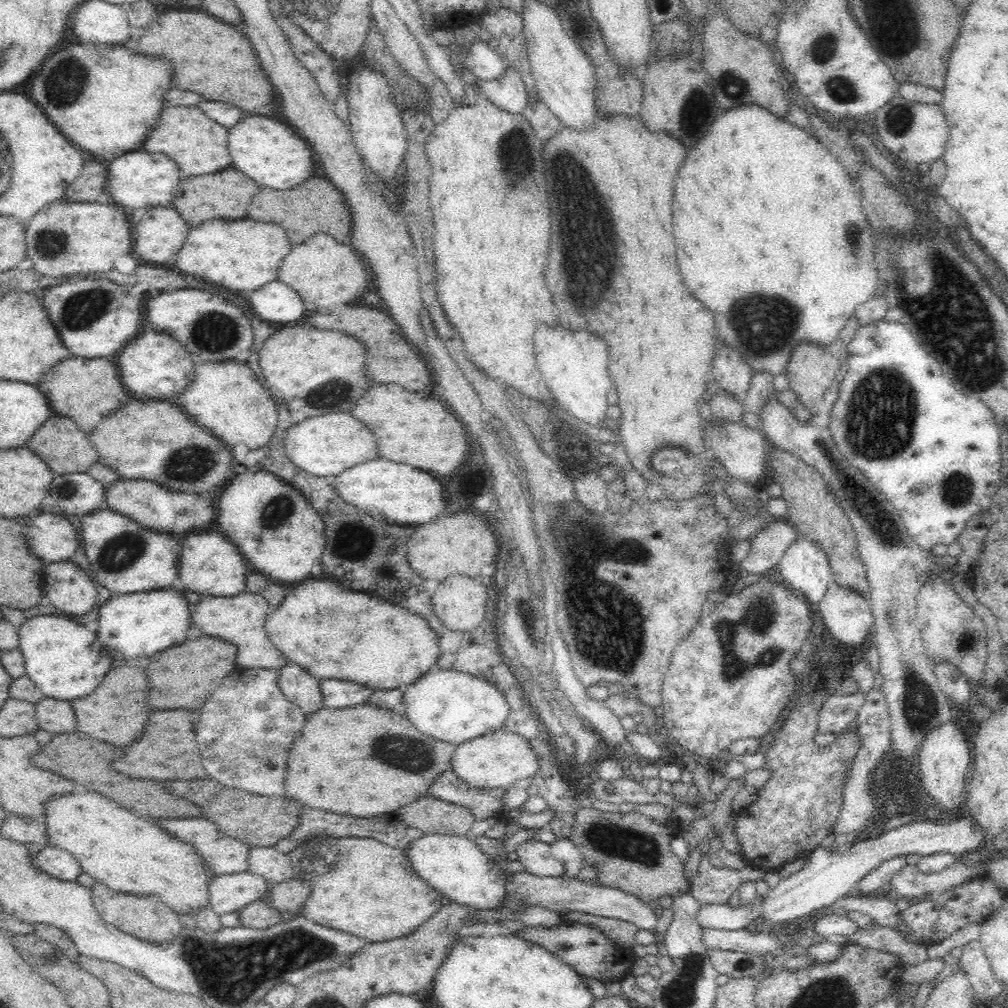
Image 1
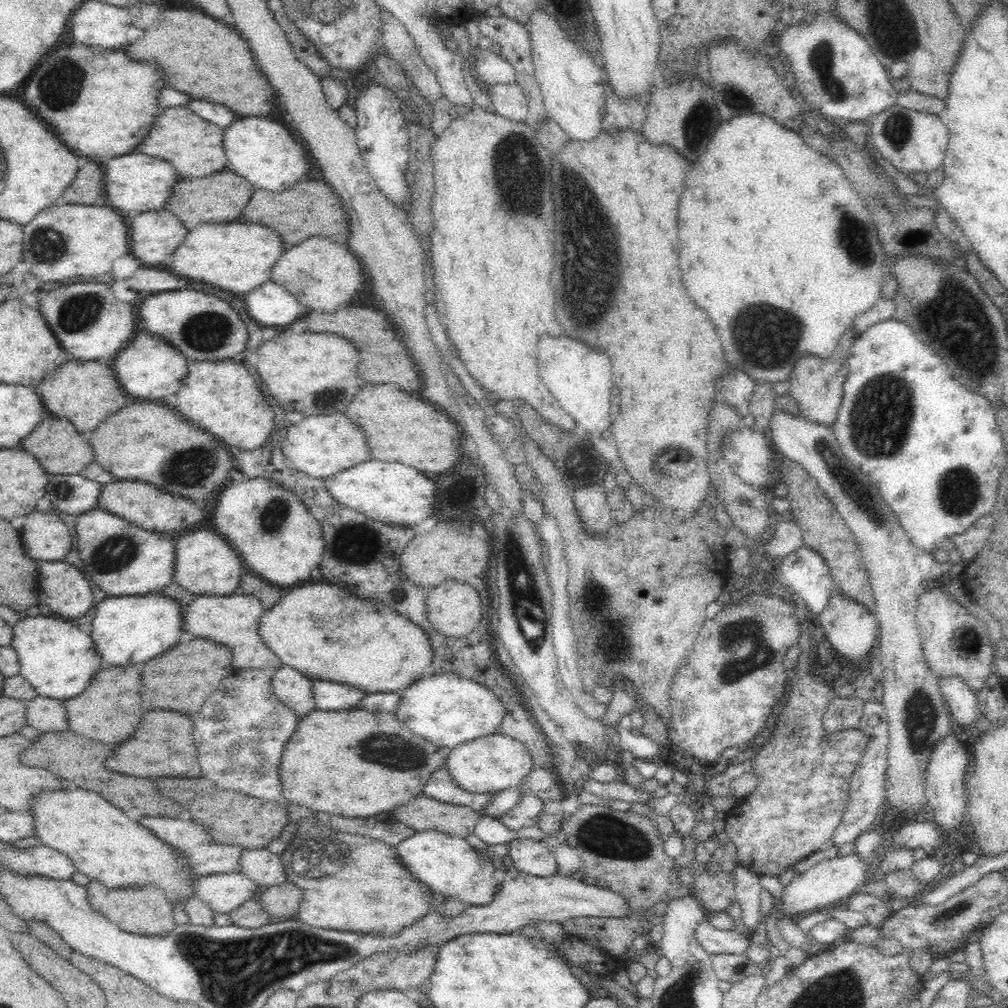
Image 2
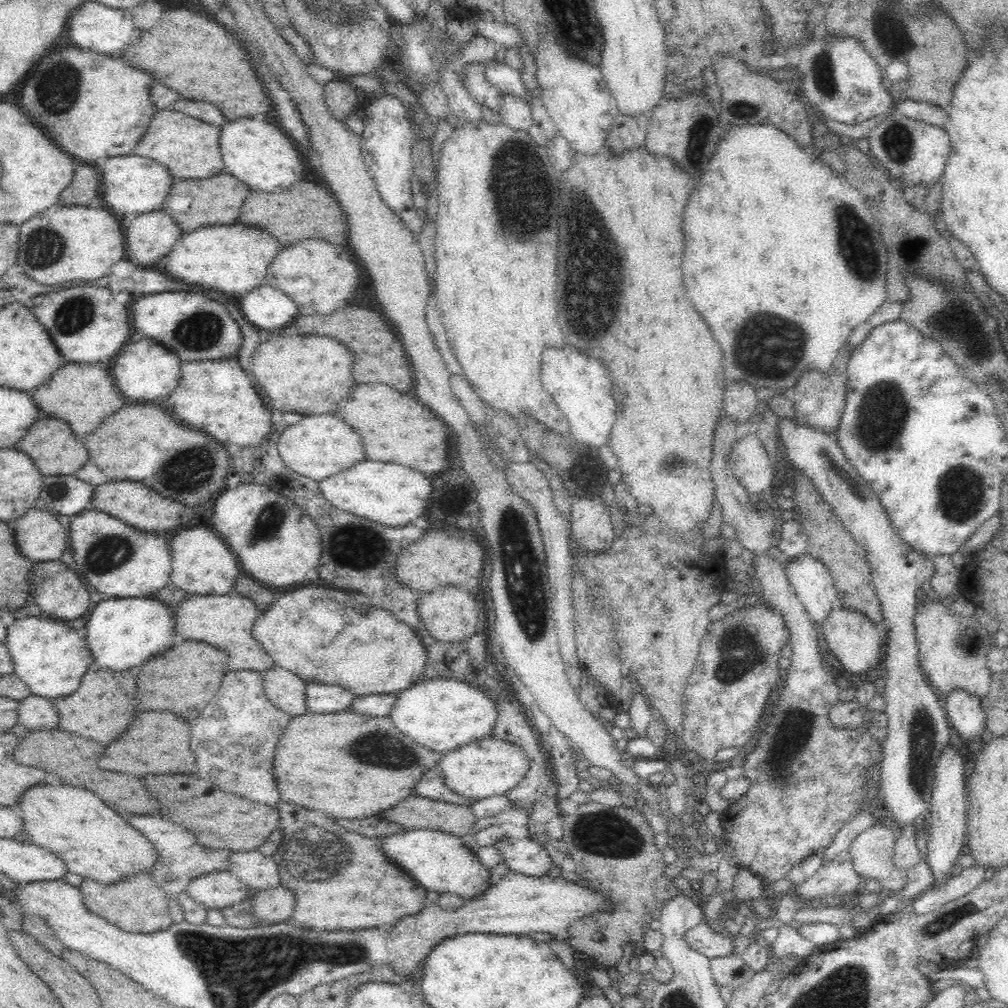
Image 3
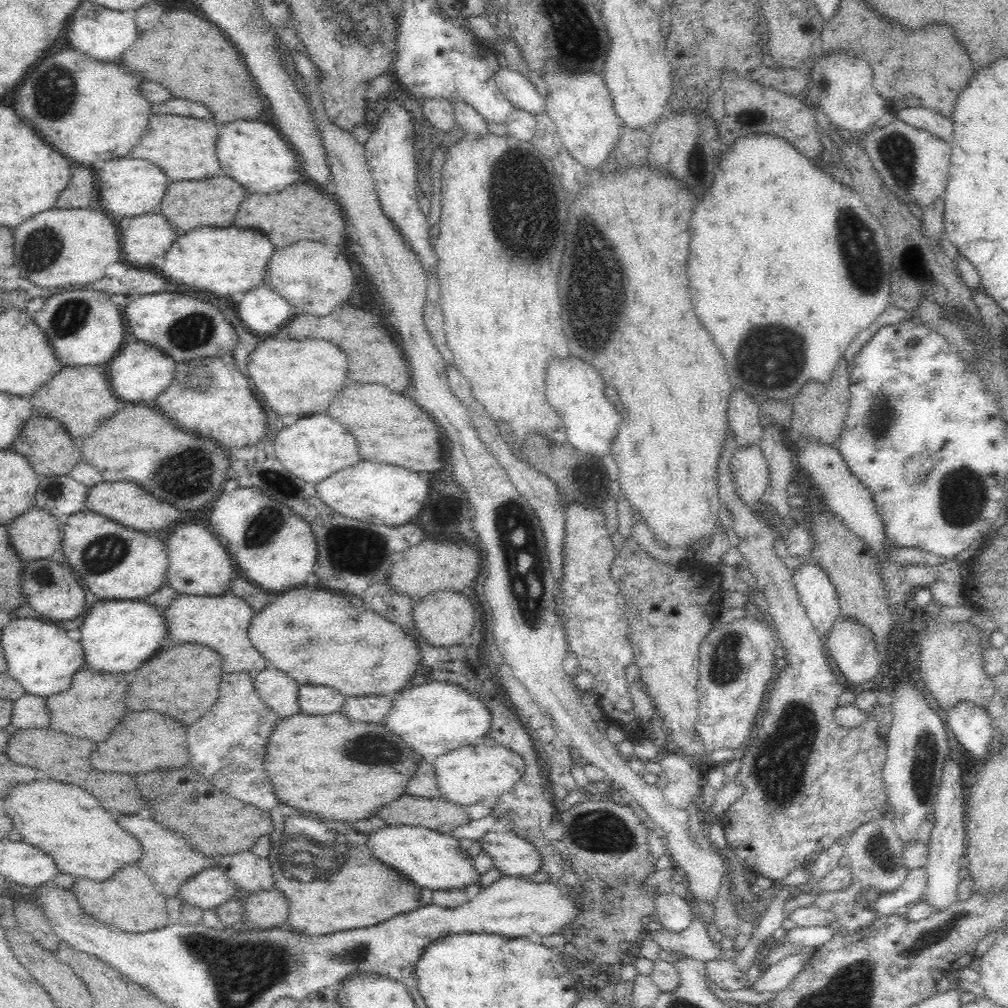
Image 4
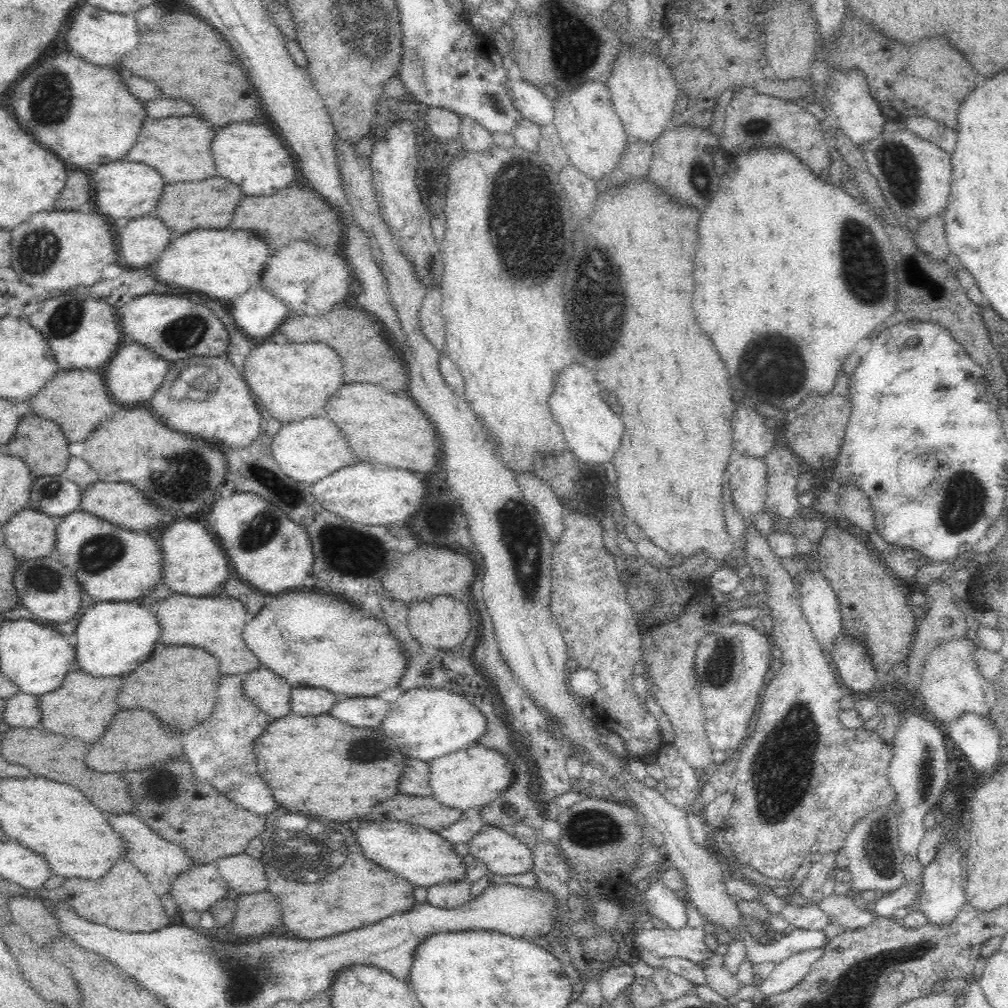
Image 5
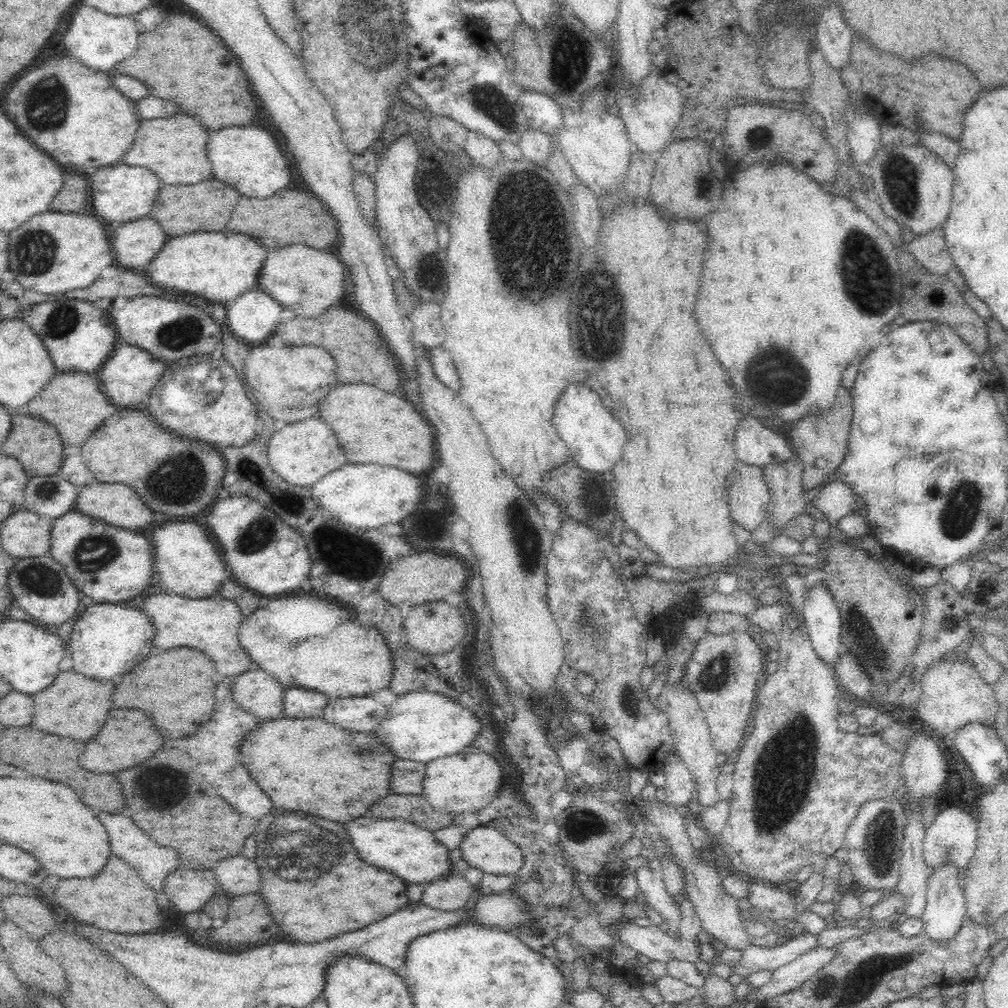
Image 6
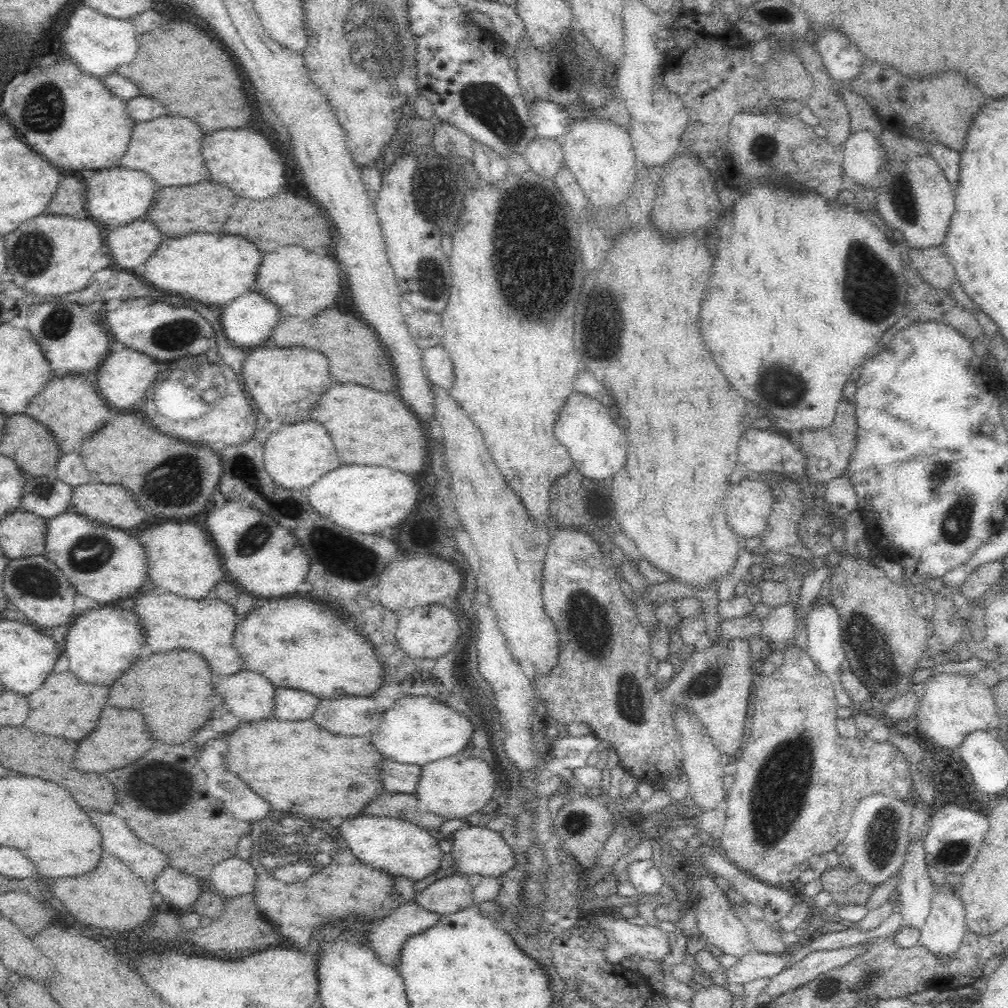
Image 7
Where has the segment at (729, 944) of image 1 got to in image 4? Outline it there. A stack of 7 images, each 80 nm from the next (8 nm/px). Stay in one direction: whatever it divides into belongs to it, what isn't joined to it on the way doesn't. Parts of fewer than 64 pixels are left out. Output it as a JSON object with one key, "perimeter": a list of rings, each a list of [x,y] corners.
{"perimeter":[[[694,911],[688,928],[680,932],[672,932],[665,928],[654,931],[645,929],[642,938],[655,942],[659,950],[664,952],[684,954],[686,957],[705,963],[723,957],[720,943],[708,938],[707,925]]]}

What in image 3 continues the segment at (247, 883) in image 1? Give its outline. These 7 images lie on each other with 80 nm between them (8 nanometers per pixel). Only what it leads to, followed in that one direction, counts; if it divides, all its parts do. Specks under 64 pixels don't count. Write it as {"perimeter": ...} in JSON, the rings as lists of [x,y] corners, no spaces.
{"perimeter":[[[227,870],[197,876],[189,882],[184,892],[207,909],[232,906],[253,893],[242,879],[232,876]]]}

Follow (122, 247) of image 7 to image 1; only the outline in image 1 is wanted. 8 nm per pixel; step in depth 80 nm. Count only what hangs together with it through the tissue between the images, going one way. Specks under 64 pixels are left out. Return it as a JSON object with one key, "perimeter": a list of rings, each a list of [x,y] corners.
{"perimeter":[[[171,206],[146,209],[140,222],[134,222],[132,226],[134,226],[132,228],[132,238],[134,238],[132,252],[148,264],[166,262],[170,256],[174,256],[182,248],[186,234],[188,234],[188,226],[186,226],[184,218],[180,218],[178,211]]]}

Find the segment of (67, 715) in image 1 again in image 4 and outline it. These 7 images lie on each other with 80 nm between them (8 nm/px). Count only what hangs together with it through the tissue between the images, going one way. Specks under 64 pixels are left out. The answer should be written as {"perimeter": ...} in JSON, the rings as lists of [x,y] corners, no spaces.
{"perimeter":[[[26,692],[20,698],[16,698],[12,702],[10,724],[18,729],[50,726],[45,699]]]}

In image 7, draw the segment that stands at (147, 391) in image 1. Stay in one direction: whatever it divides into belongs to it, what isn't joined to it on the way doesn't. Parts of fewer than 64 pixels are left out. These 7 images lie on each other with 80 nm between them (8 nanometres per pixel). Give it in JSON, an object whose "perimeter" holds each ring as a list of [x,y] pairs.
{"perimeter":[[[114,347],[108,353],[103,362],[98,366],[93,380],[101,398],[114,411],[124,410],[124,408],[137,408],[146,397],[145,394],[156,380],[159,370],[159,362],[150,355],[138,352],[126,347]]]}

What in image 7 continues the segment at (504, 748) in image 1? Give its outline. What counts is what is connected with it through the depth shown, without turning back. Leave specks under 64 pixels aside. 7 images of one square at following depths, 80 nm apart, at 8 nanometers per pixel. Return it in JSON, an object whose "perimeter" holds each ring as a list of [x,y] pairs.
{"perimeter":[[[461,751],[448,758],[438,759],[421,766],[420,778],[413,794],[420,799],[420,804],[422,804],[431,815],[444,817],[445,820],[464,820],[464,818],[479,812],[485,806],[484,804],[497,796],[497,792],[494,788],[496,788],[496,776],[494,775],[492,766],[482,759],[465,757]]]}

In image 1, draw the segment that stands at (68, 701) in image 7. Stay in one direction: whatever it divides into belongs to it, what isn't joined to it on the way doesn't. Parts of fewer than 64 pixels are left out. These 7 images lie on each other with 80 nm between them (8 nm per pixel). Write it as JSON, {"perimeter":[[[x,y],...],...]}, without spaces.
{"perimeter":[[[114,666],[110,672],[104,674],[102,682],[90,694],[70,701],[72,712],[76,716],[74,730],[90,734],[94,738],[100,738],[116,746],[132,744],[136,738],[140,738],[140,732],[148,720],[148,708],[146,708],[148,688],[150,684],[142,668]]]}

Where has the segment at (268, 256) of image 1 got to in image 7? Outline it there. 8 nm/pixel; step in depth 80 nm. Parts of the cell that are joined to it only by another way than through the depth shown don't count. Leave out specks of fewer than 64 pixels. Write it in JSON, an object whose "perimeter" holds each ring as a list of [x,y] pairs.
{"perimeter":[[[192,232],[164,240],[162,246],[144,264],[144,274],[138,276],[156,288],[188,294],[192,300],[198,300],[204,306],[224,306],[250,292],[260,262],[262,252],[242,236]]]}

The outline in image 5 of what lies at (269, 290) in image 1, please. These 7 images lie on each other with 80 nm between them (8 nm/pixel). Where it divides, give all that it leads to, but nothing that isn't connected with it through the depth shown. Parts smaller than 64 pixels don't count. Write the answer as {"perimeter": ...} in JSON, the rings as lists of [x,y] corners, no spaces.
{"perimeter":[[[248,290],[238,298],[232,308],[232,318],[236,327],[250,338],[272,336],[279,326],[285,322],[289,307],[282,300],[274,298],[266,290]]]}

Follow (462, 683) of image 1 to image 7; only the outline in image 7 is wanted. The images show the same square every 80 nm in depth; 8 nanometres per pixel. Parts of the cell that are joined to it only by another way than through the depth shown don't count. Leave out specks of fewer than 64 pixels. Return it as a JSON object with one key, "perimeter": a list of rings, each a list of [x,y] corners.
{"perimeter":[[[403,696],[394,703],[393,707],[382,711],[378,728],[370,734],[370,743],[382,753],[385,759],[421,767],[435,760],[460,753],[468,744],[470,736],[472,736],[470,720],[448,705],[428,696]]]}

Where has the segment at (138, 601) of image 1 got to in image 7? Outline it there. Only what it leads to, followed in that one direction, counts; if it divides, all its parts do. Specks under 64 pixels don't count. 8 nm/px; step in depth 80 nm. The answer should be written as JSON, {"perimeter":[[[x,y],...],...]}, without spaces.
{"perimeter":[[[96,608],[96,610],[86,610],[72,620],[65,636],[65,652],[70,667],[68,670],[76,676],[78,680],[84,680],[88,684],[112,684],[124,670],[128,670],[140,656],[140,648],[144,646],[146,631],[142,627],[142,621],[136,613],[126,610],[116,610],[116,608]]]}

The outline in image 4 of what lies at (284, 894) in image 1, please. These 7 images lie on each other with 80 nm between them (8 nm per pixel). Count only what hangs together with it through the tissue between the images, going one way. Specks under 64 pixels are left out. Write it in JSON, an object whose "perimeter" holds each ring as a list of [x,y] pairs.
{"perimeter":[[[276,889],[258,891],[257,893],[248,893],[241,896],[244,906],[242,906],[242,921],[240,929],[258,929],[266,930],[274,927],[285,926],[288,918],[288,897]]]}

